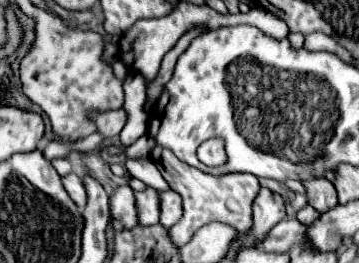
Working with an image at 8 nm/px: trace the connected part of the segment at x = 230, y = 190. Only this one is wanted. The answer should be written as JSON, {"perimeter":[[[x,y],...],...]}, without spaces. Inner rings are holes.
{"perimeter":[[[155,147],[149,153],[149,159],[157,165],[163,179],[169,183],[169,187],[175,193],[179,193],[183,199],[183,217],[169,229],[169,237],[175,247],[181,247],[183,243],[187,243],[199,227],[203,227],[211,221],[231,225],[237,231],[241,231],[243,235],[249,235],[249,231],[253,227],[251,205],[261,187],[255,175],[251,175],[251,173],[227,173],[227,175],[219,175],[219,177],[207,175],[207,173],[183,163],[181,159],[177,159],[171,151],[167,151],[163,147]]]}

